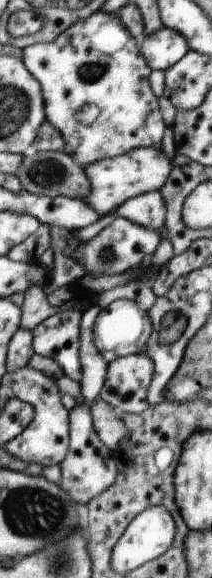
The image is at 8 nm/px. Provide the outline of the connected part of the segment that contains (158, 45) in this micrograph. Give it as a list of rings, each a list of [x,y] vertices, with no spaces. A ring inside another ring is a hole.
[[[164,26],[154,34],[144,34],[140,42],[146,62],[154,69],[165,71],[188,52],[188,42],[174,30]]]

